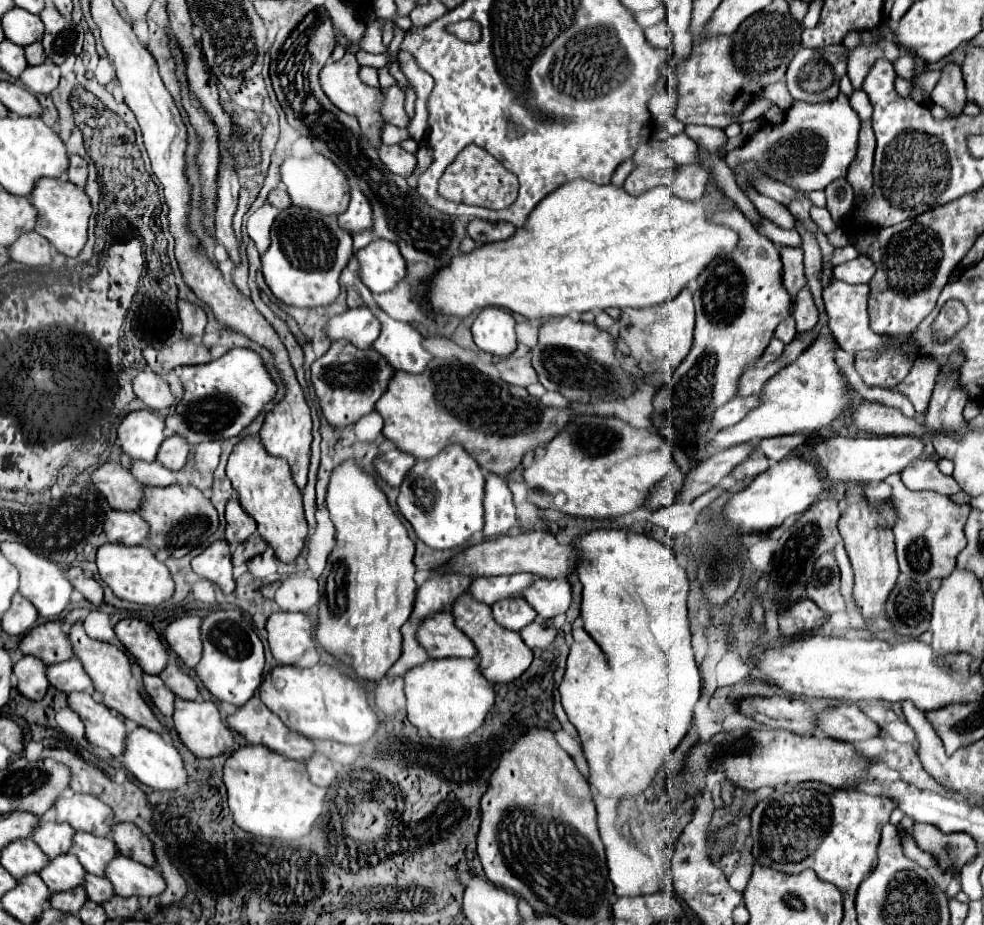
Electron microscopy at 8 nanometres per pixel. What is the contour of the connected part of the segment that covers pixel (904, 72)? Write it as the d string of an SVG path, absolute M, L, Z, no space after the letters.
M903 53L903 55L893 63L893 67L895 67L895 73L897 73L899 77L903 77L903 79L911 79L911 77L915 75L915 69L917 69L915 59L913 59L911 55L907 55L907 53Z

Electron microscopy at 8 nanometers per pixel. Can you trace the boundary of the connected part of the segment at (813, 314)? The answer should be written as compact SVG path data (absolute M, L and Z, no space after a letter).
M805 285L797 297L795 297L795 305L793 305L793 317L797 321L797 331L803 333L803 331L811 331L817 321L819 321L819 311L815 307L815 301L813 301L813 295L809 291L809 287Z

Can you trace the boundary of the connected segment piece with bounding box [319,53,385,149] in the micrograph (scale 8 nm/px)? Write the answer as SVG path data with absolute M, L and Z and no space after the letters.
M345 53L345 57L341 61L329 61L321 71L319 71L319 83L321 83L321 89L327 93L329 101L341 109L343 113L355 117L361 125L361 131L363 135L367 137L369 145L379 149L381 147L381 129L385 125L385 119L381 115L381 105L383 105L383 91L381 89L373 89L369 85L365 85L359 75L359 63L355 59L355 53Z

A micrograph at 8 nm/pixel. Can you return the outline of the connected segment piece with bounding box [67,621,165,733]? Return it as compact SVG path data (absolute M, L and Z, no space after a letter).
M77 621L73 623L71 631L69 631L69 641L73 645L73 653L75 657L81 661L85 673L89 675L89 679L93 681L95 685L95 691L103 695L103 703L109 707L109 709L115 709L119 715L135 721L137 725L143 725L147 729L153 729L157 733L165 733L165 727L157 721L157 717L153 715L151 707L145 703L145 699L139 695L139 691L133 691L129 687L131 683L131 663L129 663L129 657L125 651L117 649L115 645L111 643L103 643L103 641L97 641L97 639L91 639L85 629L83 629L83 623Z

